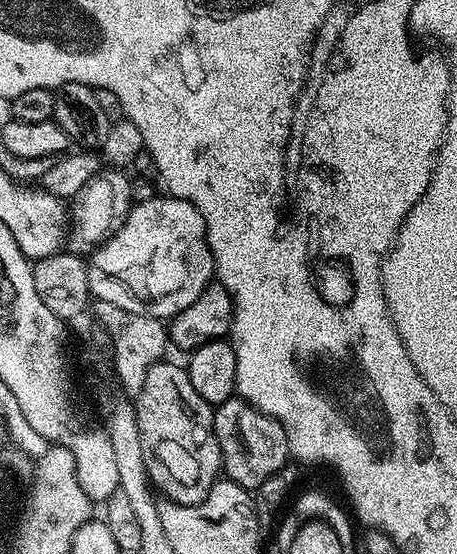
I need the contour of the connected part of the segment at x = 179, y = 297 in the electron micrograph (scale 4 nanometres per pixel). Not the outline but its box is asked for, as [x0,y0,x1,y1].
[115,196,215,320]

